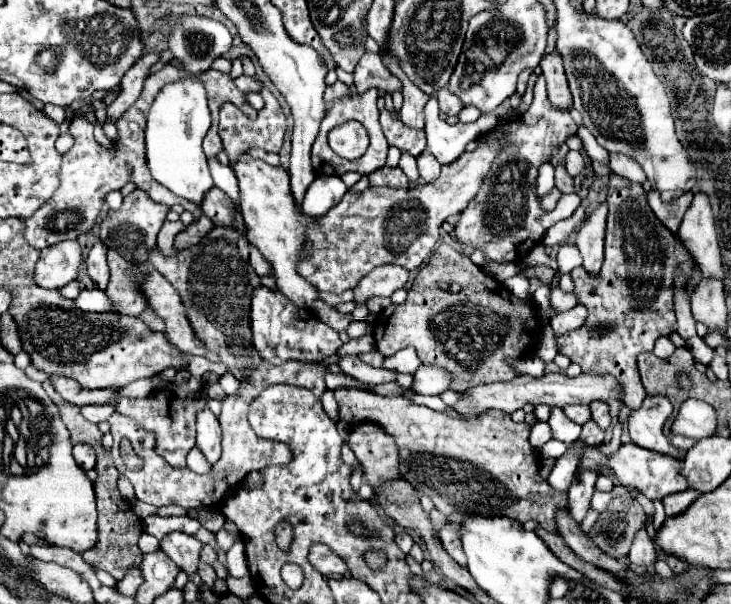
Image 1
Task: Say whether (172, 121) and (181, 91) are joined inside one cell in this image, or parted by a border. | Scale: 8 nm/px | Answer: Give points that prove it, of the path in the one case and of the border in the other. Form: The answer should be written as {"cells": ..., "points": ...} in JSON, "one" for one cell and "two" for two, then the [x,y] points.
{"cells":"one","points":[[175,106]]}

